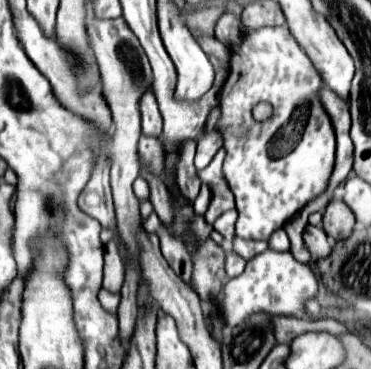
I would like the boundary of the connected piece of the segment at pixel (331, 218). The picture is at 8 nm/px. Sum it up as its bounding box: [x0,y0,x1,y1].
[322,201,354,241]

